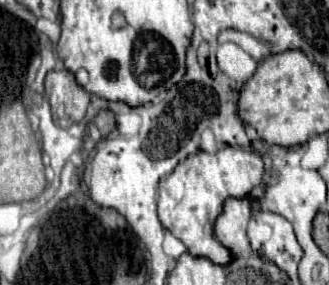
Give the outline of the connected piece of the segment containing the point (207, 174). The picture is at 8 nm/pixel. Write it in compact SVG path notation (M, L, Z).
M227 146L217 154L199 152L189 156L183 166L177 166L173 174L159 184L159 220L161 224L177 236L187 250L197 258L207 258L213 264L233 262L231 250L227 250L213 234L215 220L223 210L227 198L245 198L255 186L263 186L265 164L259 154Z

